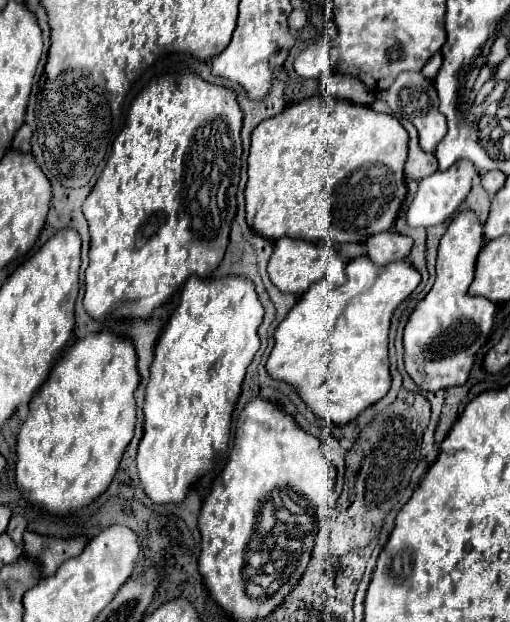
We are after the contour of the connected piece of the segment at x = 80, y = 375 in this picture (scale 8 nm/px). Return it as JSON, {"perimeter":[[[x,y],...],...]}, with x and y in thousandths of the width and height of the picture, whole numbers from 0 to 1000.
{"perimeter":[[[216,531],[169,540],[125,566],[122,579],[102,592],[90,617],[82,617],[78,630],[63,640],[55,672],[35,695],[31,778],[55,807],[82,814],[98,826],[125,826],[180,810],[216,781],[235,736],[263,701],[263,630],[271,617],[275,601],[259,550]]]}

